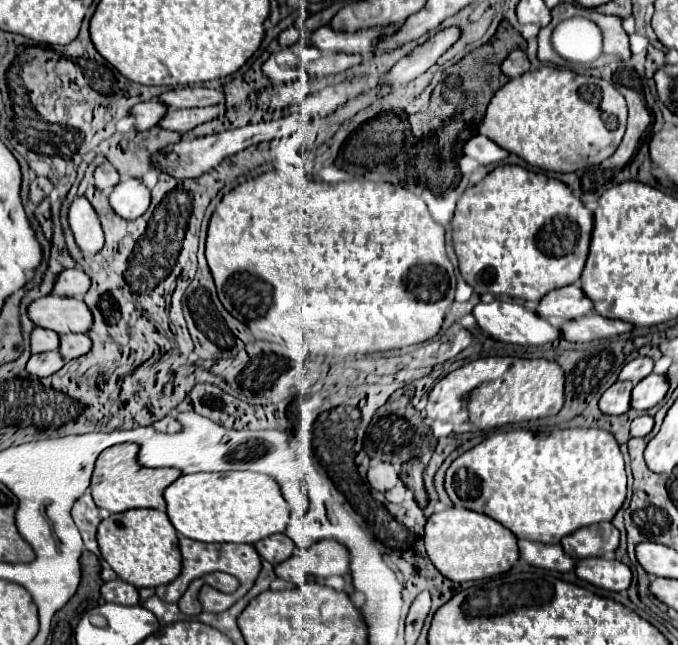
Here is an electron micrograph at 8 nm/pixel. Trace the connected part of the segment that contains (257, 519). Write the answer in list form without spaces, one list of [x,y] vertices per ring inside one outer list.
[[[251,470],[184,474],[164,490],[164,500],[176,532],[198,542],[256,544],[270,534],[285,534],[290,520],[288,504],[276,480]]]

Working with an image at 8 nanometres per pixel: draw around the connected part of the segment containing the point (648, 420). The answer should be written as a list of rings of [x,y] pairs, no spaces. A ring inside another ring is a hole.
[[[642,414],[636,420],[632,420],[632,424],[630,424],[630,436],[644,438],[646,434],[652,432],[652,426],[654,426],[654,418],[648,416],[648,414]]]

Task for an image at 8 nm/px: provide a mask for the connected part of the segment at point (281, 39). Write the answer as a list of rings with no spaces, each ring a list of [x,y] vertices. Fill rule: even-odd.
[[[290,26],[290,28],[286,28],[286,30],[282,30],[282,32],[278,34],[278,44],[280,44],[282,48],[292,46],[292,44],[296,44],[298,40],[300,40],[300,32],[298,32],[296,26]]]

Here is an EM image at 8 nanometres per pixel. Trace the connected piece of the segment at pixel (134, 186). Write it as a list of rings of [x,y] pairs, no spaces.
[[[124,178],[114,186],[114,192],[108,196],[110,208],[126,220],[134,220],[146,212],[150,204],[150,190],[136,178]]]

